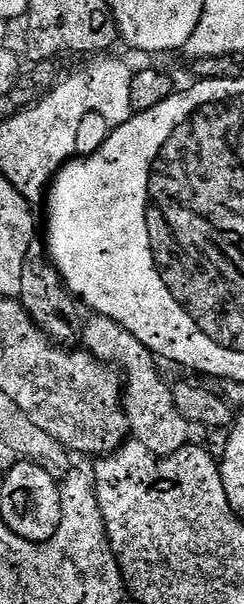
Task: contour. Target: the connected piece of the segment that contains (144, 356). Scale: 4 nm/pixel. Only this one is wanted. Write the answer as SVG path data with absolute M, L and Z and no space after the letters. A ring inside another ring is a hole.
M129 337L122 339L90 339L84 343L85 350L95 359L124 373L124 390L122 393L122 409L128 431L133 442L144 445L156 456L174 455L191 442L191 424L176 409L171 395L171 384L165 383L154 368L156 357L140 341ZM126 371L126 375L125 375Z

